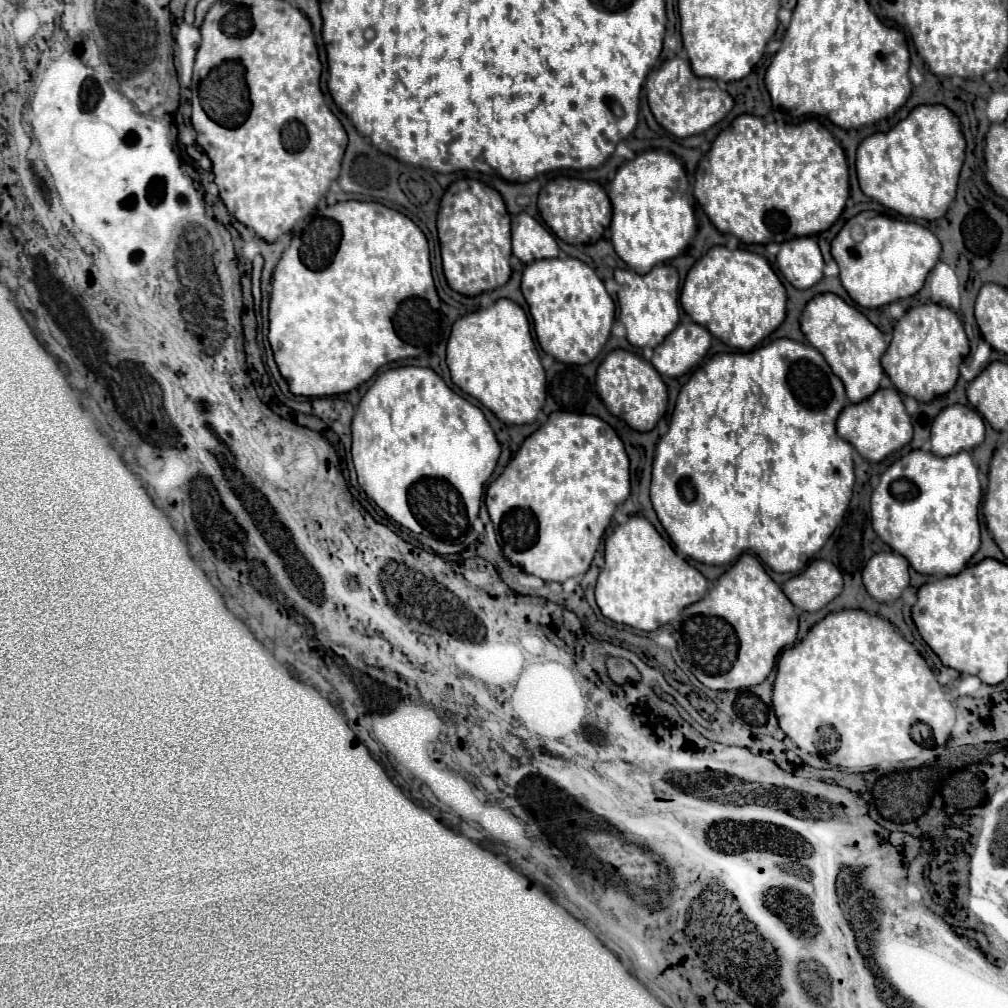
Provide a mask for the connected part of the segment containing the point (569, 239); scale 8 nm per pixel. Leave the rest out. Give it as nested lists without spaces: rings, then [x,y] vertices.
[[[557,176],[539,192],[539,212],[545,224],[567,244],[597,242],[611,222],[611,202],[601,184]]]

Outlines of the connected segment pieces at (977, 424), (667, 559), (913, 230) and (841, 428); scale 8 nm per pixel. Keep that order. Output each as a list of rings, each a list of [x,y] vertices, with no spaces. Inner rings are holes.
[[[953,404],[943,408],[931,426],[931,452],[937,456],[949,456],[961,450],[973,450],[983,438],[983,418],[969,406]]]
[[[631,516],[605,540],[605,566],[595,586],[603,616],[637,630],[657,630],[675,620],[685,606],[707,594],[707,578],[681,558],[645,516]]]
[[[876,211],[851,218],[831,242],[831,254],[839,264],[841,282],[853,302],[863,308],[879,308],[909,298],[923,288],[929,270],[941,254],[941,244],[927,228]]]
[[[879,388],[873,396],[865,398],[863,402],[849,404],[845,406],[845,410],[841,410],[837,418],[837,434],[849,444],[853,444],[865,460],[881,462],[891,452],[903,448],[911,440],[913,426],[909,414],[905,412],[901,394],[895,388]]]

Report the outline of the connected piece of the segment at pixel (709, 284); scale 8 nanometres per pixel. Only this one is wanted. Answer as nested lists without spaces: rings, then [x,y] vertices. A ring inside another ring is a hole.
[[[713,246],[703,260],[689,270],[681,290],[681,306],[691,320],[705,326],[713,336],[738,350],[751,350],[755,344],[775,332],[785,320],[786,303],[786,290],[763,256],[747,250],[735,250],[733,254],[725,246]]]

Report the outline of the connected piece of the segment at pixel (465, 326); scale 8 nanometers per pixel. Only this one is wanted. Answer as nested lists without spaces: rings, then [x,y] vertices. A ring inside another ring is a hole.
[[[499,298],[495,304],[461,316],[453,324],[447,342],[447,366],[453,384],[477,398],[505,424],[535,422],[545,402],[545,370],[531,336],[529,318],[525,310],[509,298]]]

